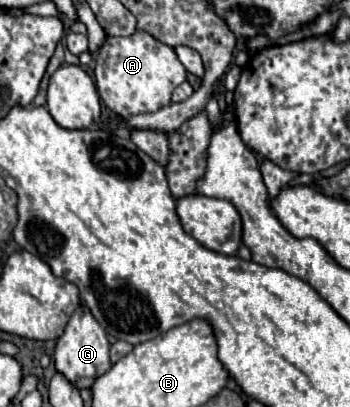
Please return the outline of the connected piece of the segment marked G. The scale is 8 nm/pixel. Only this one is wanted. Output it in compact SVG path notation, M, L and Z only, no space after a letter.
M83 304L73 312L73 316L69 318L69 324L63 332L63 336L57 340L57 348L55 348L55 370L59 374L63 374L75 388L91 388L93 382L103 376L105 372L109 372L111 362L109 362L109 340L105 330L97 324L97 320L93 320L93 314L89 312L89 308L85 308Z

